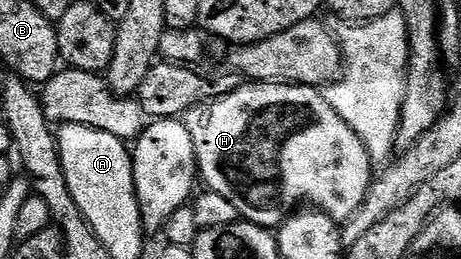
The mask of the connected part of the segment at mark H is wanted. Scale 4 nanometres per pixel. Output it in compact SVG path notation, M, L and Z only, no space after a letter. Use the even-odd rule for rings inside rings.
M246 81L243 82L240 89L236 89L232 93L220 95L208 103L201 103L188 109L184 116L184 122L195 146L197 174L200 176L201 182L206 182L203 184L209 190L228 197L228 201L232 201L232 205L236 205L239 216L245 222L274 229L284 222L287 215L302 204L323 211L325 215L329 215L335 221L345 221L353 217L356 209L360 209L360 205L366 200L366 194L370 191L372 182L372 174L370 175L372 160L370 156L367 155L365 147L362 146L358 134L338 116L336 109L332 109L332 105L328 105L325 94L317 87L306 87L303 83L255 83Z

